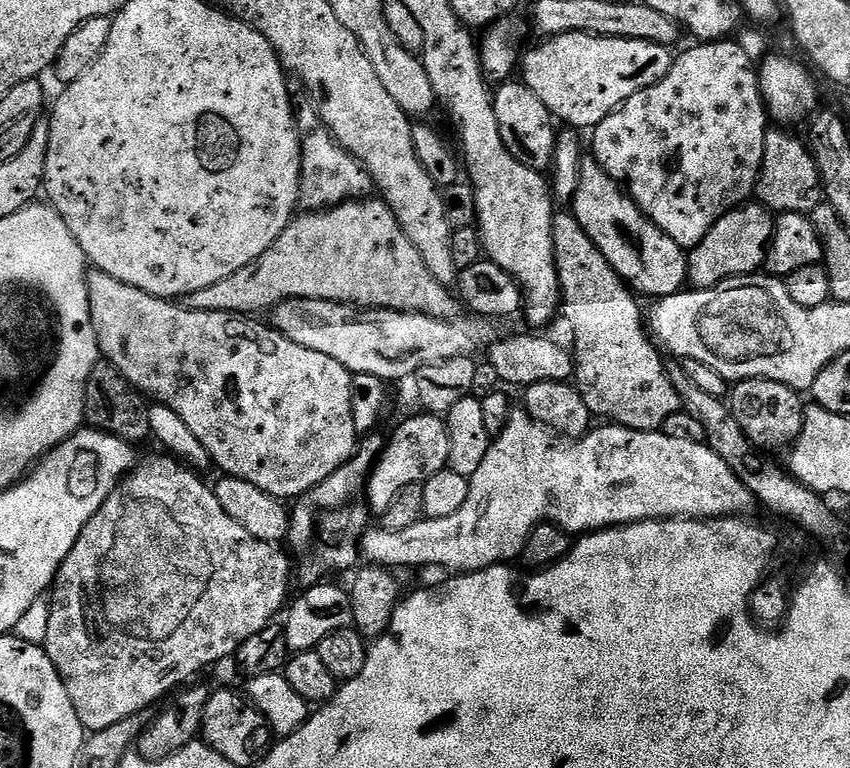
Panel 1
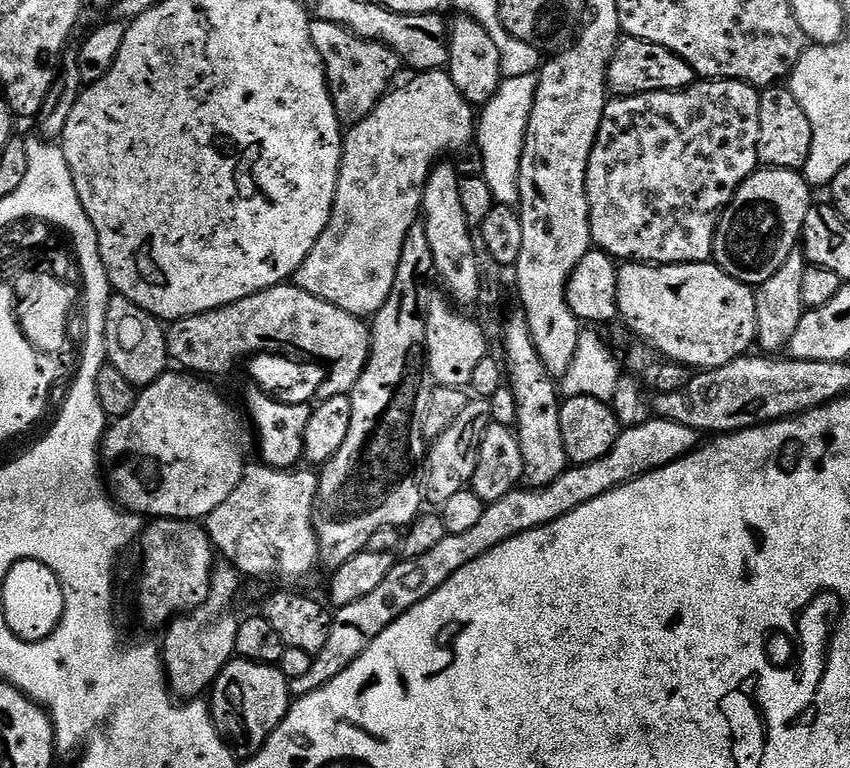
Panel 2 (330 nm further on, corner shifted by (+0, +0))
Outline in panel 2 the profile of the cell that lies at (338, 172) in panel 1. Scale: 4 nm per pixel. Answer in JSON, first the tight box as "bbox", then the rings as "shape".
{"bbox":[310,19,401,126],"shape":[[[313,19],[310,23],[310,38],[314,42],[314,50],[318,50],[318,58],[328,83],[328,93],[341,125],[351,126],[362,122],[372,113],[385,92],[389,91],[393,83],[392,75],[396,68],[401,67],[399,58],[385,44],[358,38],[350,30],[334,26],[334,22]]]}

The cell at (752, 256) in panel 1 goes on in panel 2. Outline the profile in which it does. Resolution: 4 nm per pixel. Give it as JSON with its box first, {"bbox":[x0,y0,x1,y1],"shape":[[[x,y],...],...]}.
{"bbox":[712,167,814,286],"shape":[[[761,167],[759,170],[753,172],[750,178],[746,178],[746,182],[742,182],[742,186],[734,194],[732,201],[725,206],[723,212],[720,214],[720,219],[716,222],[716,237],[714,238],[714,246],[712,247],[712,260],[723,272],[730,274],[730,278],[734,278],[738,282],[749,286],[759,286],[762,282],[766,282],[766,278],[772,277],[777,272],[778,266],[782,266],[782,262],[786,262],[786,258],[790,258],[790,254],[797,251],[798,245],[801,243],[800,231],[804,228],[806,214],[808,213],[808,209],[813,207],[814,204],[812,196],[814,196],[813,189],[809,188],[799,171],[790,168]]]}

